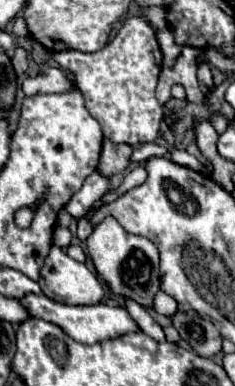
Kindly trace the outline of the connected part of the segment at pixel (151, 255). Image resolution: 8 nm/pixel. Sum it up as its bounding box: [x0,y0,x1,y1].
[87,217,159,307]

